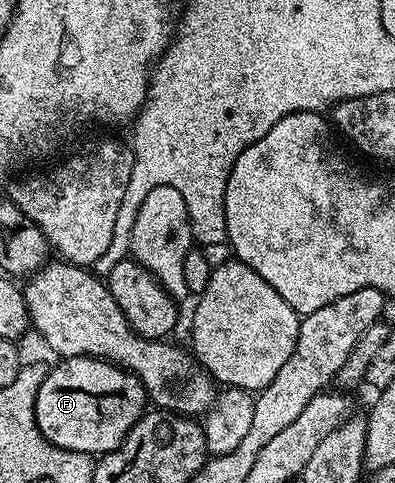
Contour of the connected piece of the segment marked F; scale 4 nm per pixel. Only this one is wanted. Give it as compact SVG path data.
M67 356L57 363L55 368L51 367L47 371L34 403L34 420L42 431L42 437L49 444L73 452L105 454L119 448L126 441L134 423L148 408L146 390L141 380L130 375L126 369L111 364L109 360L97 360L94 356Z

